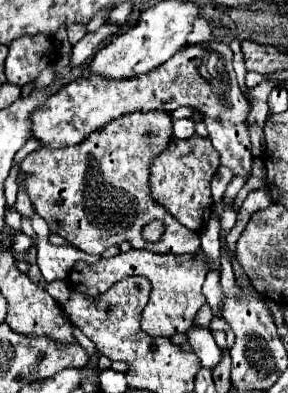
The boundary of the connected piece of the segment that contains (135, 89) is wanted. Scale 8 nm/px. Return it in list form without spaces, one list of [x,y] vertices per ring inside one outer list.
[[[195,44],[183,46],[165,66],[145,74],[145,78],[131,78],[129,82],[97,82],[97,78],[77,78],[51,94],[39,108],[31,112],[31,136],[47,148],[65,148],[83,142],[93,130],[133,112],[167,110],[179,106],[197,110],[209,132],[213,148],[221,154],[221,164],[235,170],[237,176],[251,176],[251,138],[247,120],[251,104],[239,90],[233,72],[233,52],[227,44]]]

